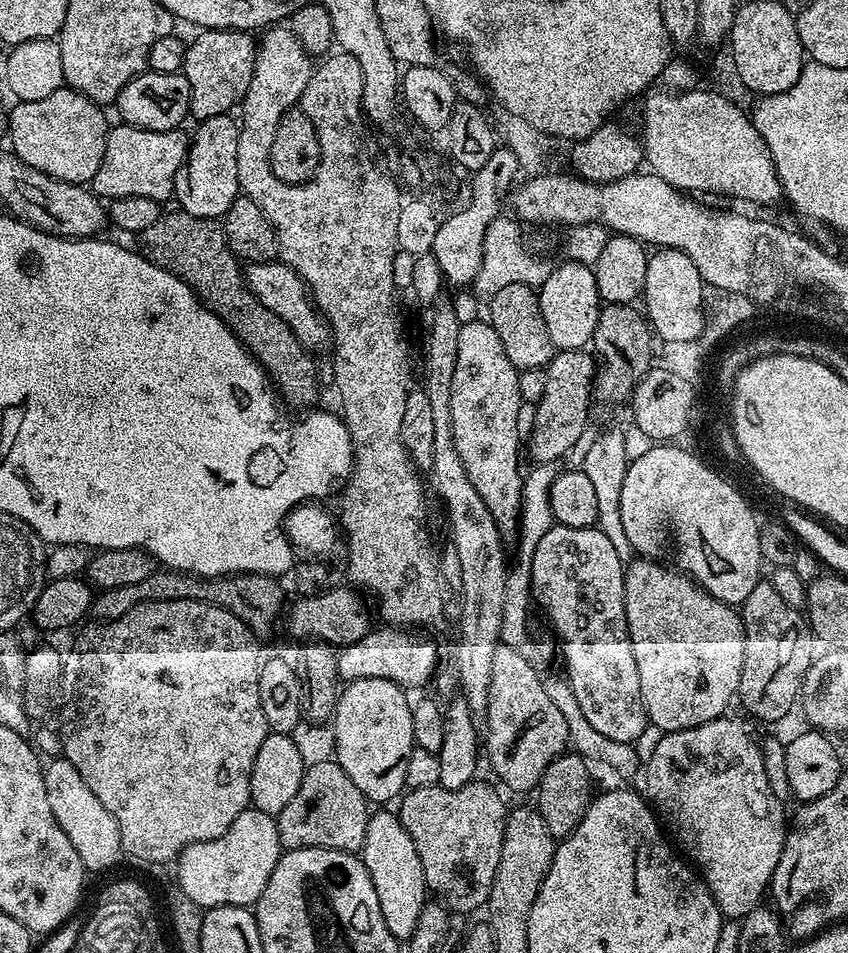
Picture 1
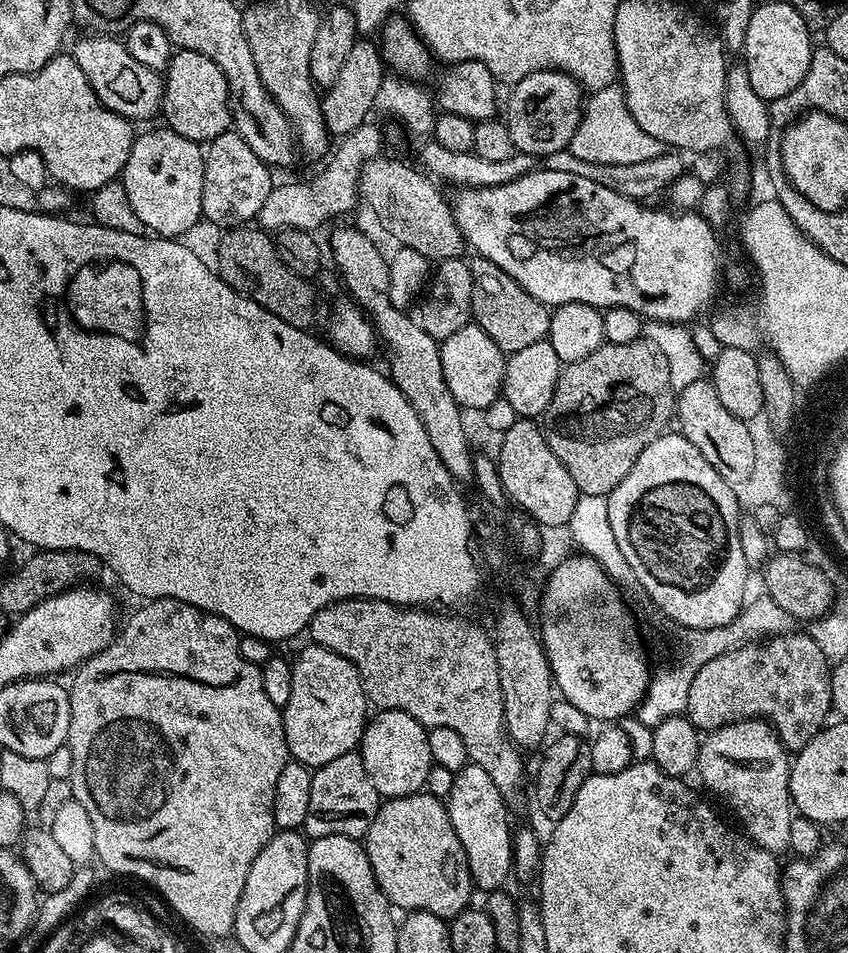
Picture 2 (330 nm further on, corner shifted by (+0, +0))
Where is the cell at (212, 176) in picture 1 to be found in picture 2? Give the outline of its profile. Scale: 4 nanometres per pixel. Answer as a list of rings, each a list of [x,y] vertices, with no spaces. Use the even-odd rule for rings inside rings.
[[[235,130],[223,132],[218,134],[218,138],[207,141],[202,178],[203,219],[217,224],[220,230],[255,221],[262,210],[262,202],[266,202],[266,194],[270,194],[274,187],[271,174],[269,165],[260,161],[258,154],[246,146],[246,142]]]

